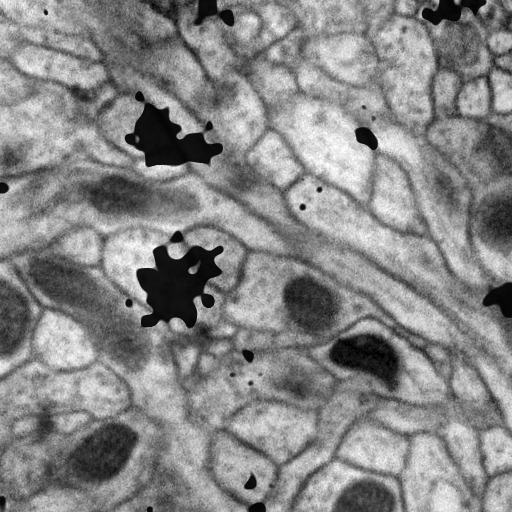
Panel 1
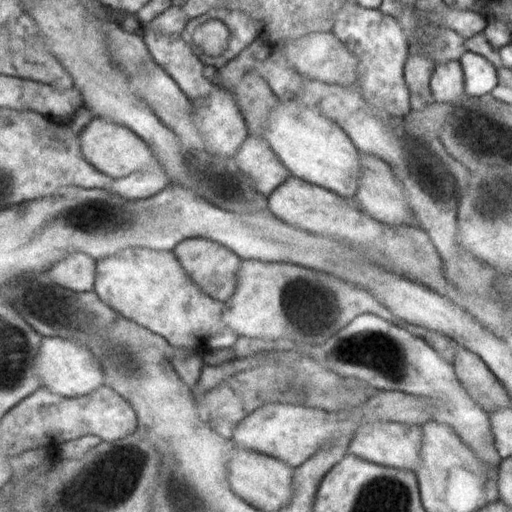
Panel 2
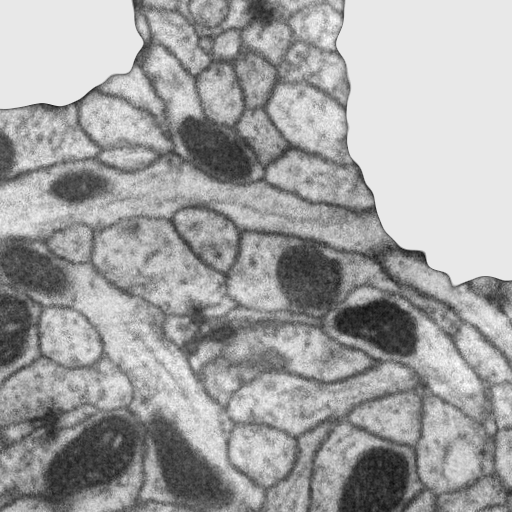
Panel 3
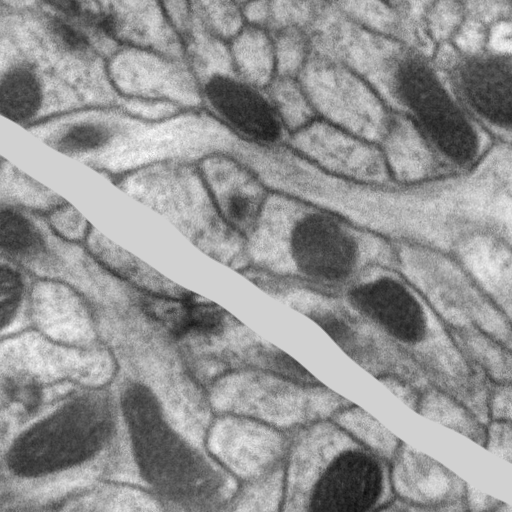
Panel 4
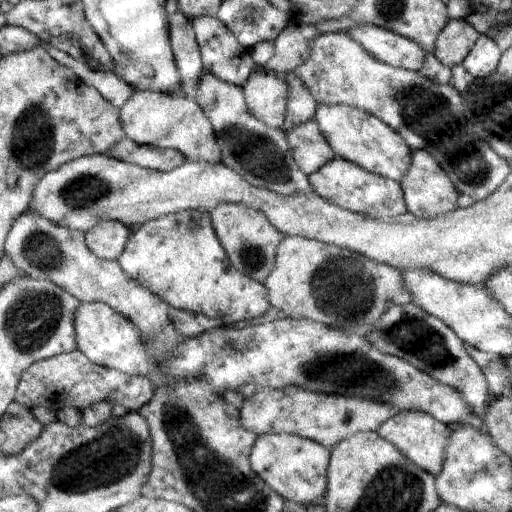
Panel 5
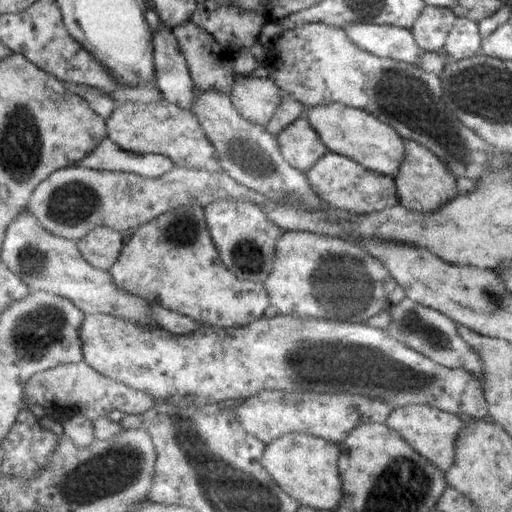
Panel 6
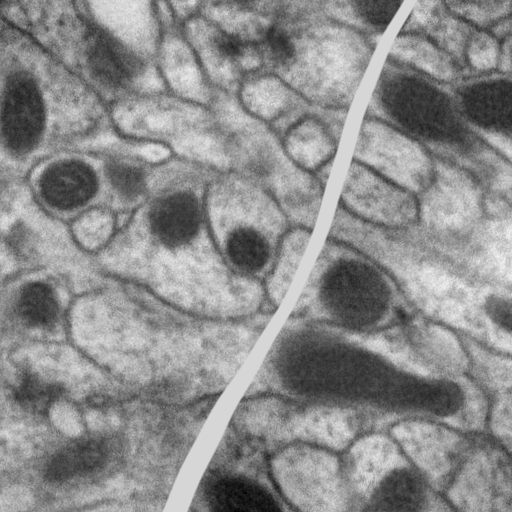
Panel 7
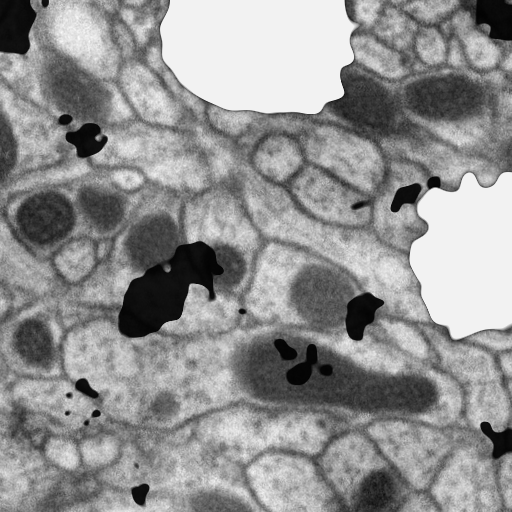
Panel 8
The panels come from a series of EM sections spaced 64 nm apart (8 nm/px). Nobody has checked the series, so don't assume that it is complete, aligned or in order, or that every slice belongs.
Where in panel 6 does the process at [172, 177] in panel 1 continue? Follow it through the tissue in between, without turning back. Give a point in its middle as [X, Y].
[110, 156]

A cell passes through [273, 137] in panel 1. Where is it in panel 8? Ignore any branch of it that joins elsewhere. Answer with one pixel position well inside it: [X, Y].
[281, 160]

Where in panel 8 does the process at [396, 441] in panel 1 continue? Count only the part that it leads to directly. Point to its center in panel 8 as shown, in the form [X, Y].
[419, 452]

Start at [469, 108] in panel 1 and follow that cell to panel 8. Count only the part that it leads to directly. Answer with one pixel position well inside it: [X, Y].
[431, 47]

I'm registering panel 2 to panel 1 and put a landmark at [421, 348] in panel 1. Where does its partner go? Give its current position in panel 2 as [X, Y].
[420, 337]

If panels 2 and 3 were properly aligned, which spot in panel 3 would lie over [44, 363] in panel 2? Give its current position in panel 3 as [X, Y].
[41, 334]

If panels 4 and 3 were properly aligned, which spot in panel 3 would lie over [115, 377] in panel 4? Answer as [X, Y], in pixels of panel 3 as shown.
[132, 398]

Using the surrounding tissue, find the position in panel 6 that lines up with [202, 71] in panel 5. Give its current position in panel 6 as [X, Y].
[185, 75]

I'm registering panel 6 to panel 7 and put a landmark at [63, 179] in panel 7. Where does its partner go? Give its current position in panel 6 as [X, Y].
[66, 197]

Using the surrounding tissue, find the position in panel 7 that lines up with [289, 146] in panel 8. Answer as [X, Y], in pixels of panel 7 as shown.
[323, 134]

